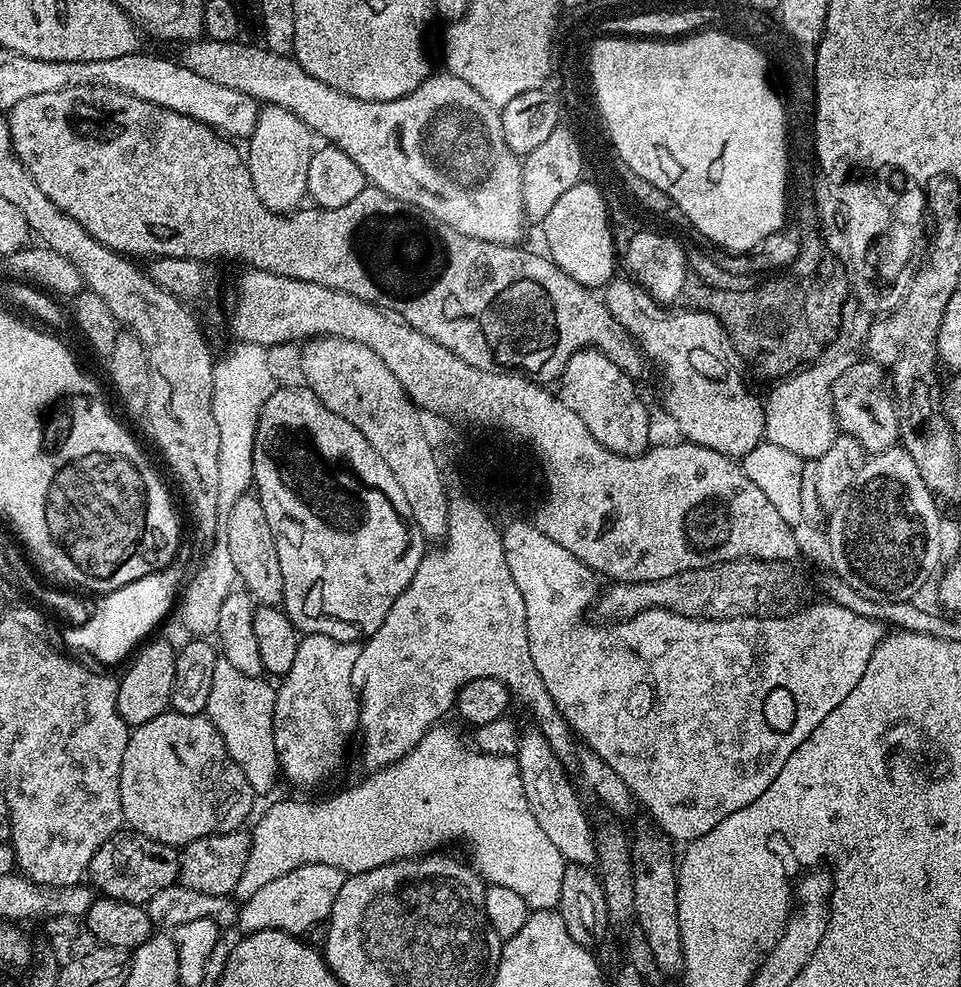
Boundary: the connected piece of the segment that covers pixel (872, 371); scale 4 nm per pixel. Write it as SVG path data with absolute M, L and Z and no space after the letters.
M870 358L863 359L852 362L846 370L842 371L842 374L838 375L834 382L832 392L833 414L836 419L836 427L843 435L855 438L863 446L865 453L875 454L885 452L887 448L897 447L900 439L900 423L896 413L897 403L886 383L885 369L881 368L879 364L875 364Z

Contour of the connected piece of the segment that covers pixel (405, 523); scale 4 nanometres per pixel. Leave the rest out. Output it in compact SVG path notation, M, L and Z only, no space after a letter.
M307 386L300 388L277 387L275 392L262 406L260 417L256 423L256 437L254 438L254 454L252 455L252 478L255 495L260 497L262 510L266 510L269 520L272 521L272 533L276 539L278 562L282 566L282 590L284 591L284 613L290 622L301 633L329 636L335 640L349 642L363 642L375 634L378 626L390 614L390 606L406 590L410 578L414 578L414 570L422 562L426 551L426 538L417 524L413 524L410 506L406 506L406 494L402 494L402 486L398 486L398 478L394 478L390 466L382 462L382 454L362 438L362 434L350 422L338 418L338 414L330 411L312 389Z

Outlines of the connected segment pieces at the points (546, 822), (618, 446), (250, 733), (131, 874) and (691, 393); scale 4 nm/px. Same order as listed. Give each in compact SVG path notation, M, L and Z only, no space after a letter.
M534 726L521 733L517 748L516 761L522 777L523 793L531 813L537 819L538 826L546 833L546 838L554 842L558 854L562 854L569 864L596 863L596 842L594 828L588 825L588 816L584 813L584 804L572 785L569 769L562 766L558 754L550 750L546 738Z
M584 348L566 362L564 372L558 379L558 395L578 418L582 418L586 430L602 444L619 456L643 456L650 447L648 435L652 424L648 421L648 408L636 393L634 380L627 376L597 348Z
M217 659L214 666L214 682L210 686L210 698L206 715L213 726L222 734L222 742L238 762L238 770L246 774L253 793L268 792L278 780L280 763L274 746L274 706L276 705L276 688L268 685L267 679L242 674L230 662Z
M121 830L102 842L94 858L90 858L86 876L100 896L147 905L148 900L158 894L158 890L166 890L166 886L179 881L180 852L171 844L146 838L141 832Z
M613 278L608 281L606 287L602 292L602 299L605 306L609 308L610 314L614 316L622 324L622 326L629 332L632 339L639 345L639 349L643 352L644 356L654 365L660 367L660 400L664 403L664 408L668 411L670 419L676 423L676 428L681 432L683 439L689 444L697 444L698 446L706 446L715 452L721 452L724 456L731 456L733 458L743 458L750 454L761 441L765 439L764 435L764 404L761 397L756 397L750 389L744 385L744 376L740 373L742 369L742 361L740 356L736 353L736 347L730 342L730 338L726 334L726 330L718 322L718 318L714 318L709 312L701 312L699 310L687 310L688 312L672 312L676 310L669 310L667 307L655 303L652 295L640 287L635 279L627 278L628 280L619 280Z

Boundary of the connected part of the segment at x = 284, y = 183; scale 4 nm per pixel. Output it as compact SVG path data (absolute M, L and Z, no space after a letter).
M264 104L257 114L257 124L246 140L246 163L254 182L256 197L270 212L291 214L305 203L308 196L306 174L314 151L314 133L290 110L277 104Z

